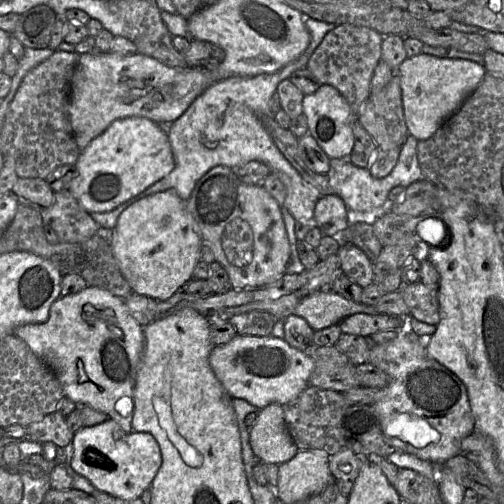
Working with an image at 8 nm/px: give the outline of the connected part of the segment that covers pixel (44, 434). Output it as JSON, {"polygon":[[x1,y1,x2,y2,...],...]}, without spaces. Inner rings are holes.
{"polygon":[[58,412,46,415,41,421,26,426,30,440,38,443,53,442,59,447,66,447,74,434,67,426,66,417]]}

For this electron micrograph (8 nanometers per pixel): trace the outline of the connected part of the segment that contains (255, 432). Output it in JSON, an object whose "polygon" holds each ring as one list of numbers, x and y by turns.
{"polygon":[[279,404,268,405,259,411,255,425,249,430,249,442,257,460,263,463,282,464,300,450,288,432,283,407]]}

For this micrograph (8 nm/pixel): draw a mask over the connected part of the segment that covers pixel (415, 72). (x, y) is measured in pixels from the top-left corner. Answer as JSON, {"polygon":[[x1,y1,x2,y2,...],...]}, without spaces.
{"polygon":[[419,54,406,58,395,71,400,77,407,129,417,140,427,140,455,113,487,73,478,62]]}

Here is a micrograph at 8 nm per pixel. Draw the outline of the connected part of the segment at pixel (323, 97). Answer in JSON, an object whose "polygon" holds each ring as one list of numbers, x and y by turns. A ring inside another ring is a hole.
{"polygon":[[320,85,314,94,303,98,303,113,309,133,330,159,348,159,354,146,353,122,355,114,344,96,333,86]]}

